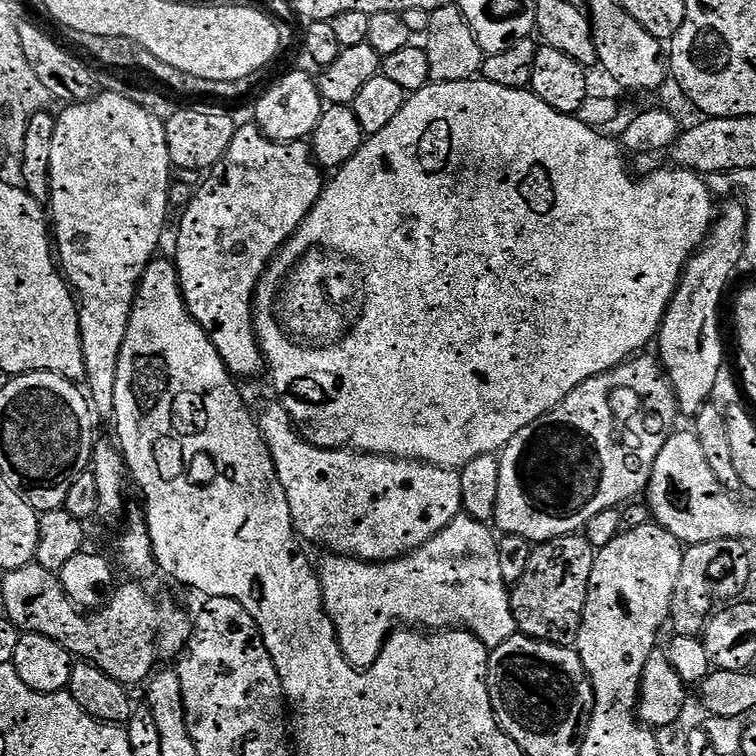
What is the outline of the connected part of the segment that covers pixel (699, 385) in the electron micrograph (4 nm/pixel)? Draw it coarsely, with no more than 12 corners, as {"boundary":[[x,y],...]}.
{"boundary":[[745,205],[719,209],[660,327],[681,417],[724,368],[720,299],[742,264]]}

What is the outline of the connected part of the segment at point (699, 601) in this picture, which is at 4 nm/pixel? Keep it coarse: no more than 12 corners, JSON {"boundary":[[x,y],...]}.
{"boundary":[[741,540],[685,549],[669,616],[699,637],[717,606],[743,595]]}

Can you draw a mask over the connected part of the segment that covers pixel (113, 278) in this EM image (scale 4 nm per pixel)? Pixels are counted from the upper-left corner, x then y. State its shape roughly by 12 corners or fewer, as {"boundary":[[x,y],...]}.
{"boundary":[[123,91],[56,116],[50,224],[87,395],[115,417],[174,175]]}

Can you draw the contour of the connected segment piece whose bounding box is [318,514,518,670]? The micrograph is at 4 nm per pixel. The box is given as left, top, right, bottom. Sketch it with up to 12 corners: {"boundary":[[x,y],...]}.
{"boundary":[[461,514],[420,548],[325,555],[344,657],[394,630],[455,626],[489,650],[517,635],[498,536]]}

